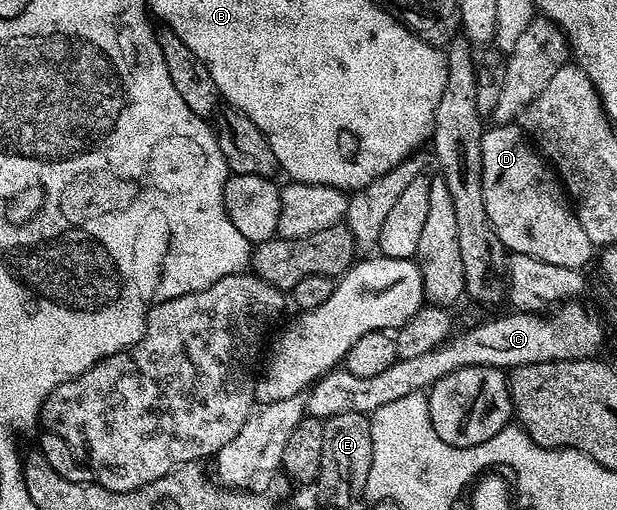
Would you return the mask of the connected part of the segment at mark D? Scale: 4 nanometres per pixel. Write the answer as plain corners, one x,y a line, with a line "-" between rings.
516,122
489,125
482,130
481,148
483,149
483,202
487,204
487,217
491,217
491,225
495,225
495,233
499,233
499,241
503,241
506,252
527,257
539,257
539,261
547,261
550,265
567,265
578,269
588,268
589,258
595,255
595,244
587,237
583,225
579,225
579,217
563,186
562,180
555,174
554,168
543,158
542,152
527,138

